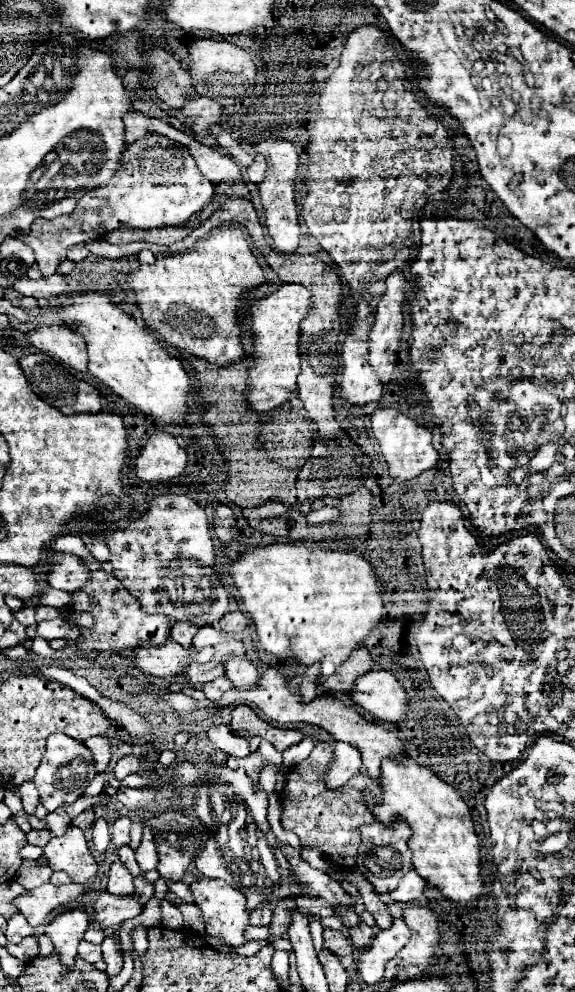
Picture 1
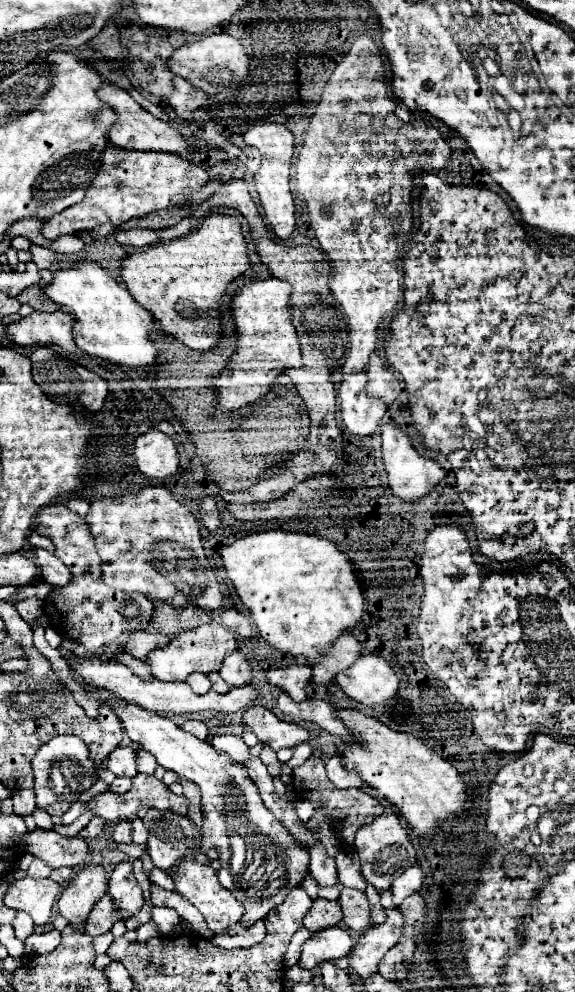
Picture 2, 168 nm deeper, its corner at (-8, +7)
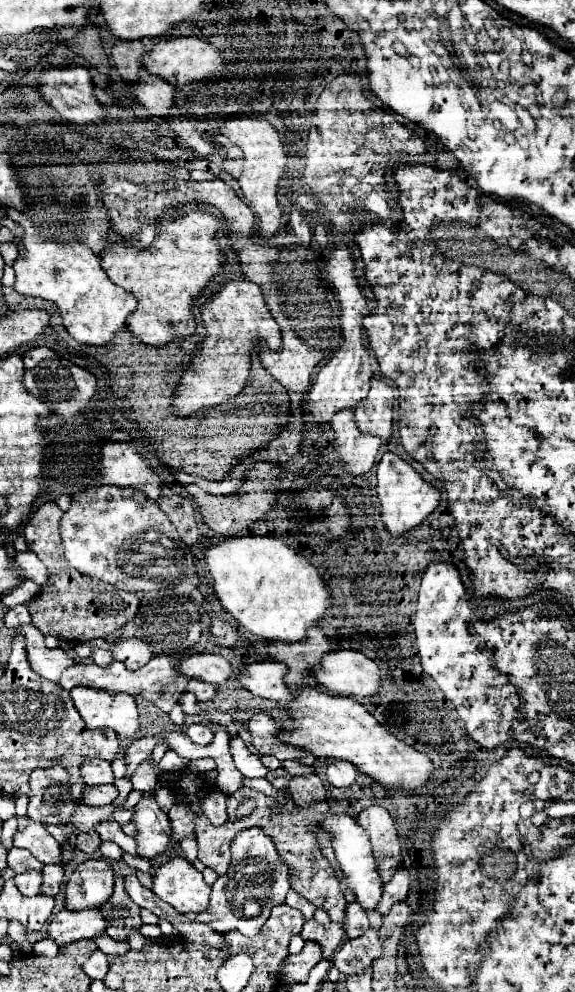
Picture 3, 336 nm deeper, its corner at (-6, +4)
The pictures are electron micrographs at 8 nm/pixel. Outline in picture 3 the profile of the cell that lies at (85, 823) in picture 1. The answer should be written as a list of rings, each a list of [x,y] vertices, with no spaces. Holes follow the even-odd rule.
[[[88,831],[88,833],[78,833],[76,837],[76,847],[84,853],[94,853],[100,847],[100,835],[96,831]]]

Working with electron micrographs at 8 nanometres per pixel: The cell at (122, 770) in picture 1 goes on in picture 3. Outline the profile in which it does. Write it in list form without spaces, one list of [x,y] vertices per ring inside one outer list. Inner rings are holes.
[[[92,759],[82,763],[82,779],[86,785],[102,785],[102,783],[112,783],[114,773],[112,773],[112,763],[110,761],[100,761]]]

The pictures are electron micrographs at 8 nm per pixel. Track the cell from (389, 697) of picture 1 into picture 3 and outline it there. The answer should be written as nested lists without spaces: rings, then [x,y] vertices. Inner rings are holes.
[[[342,649],[326,655],[322,663],[314,667],[314,677],[332,695],[342,697],[372,697],[382,685],[380,669],[374,659],[364,653]]]

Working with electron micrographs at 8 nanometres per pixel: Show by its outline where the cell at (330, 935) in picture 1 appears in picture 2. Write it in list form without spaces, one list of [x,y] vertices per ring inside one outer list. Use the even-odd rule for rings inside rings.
[[[338,926],[326,928],[304,942],[300,954],[300,966],[312,970],[322,962],[334,962],[338,958],[344,958],[350,952],[352,942],[354,940],[348,934],[348,930],[342,930]]]

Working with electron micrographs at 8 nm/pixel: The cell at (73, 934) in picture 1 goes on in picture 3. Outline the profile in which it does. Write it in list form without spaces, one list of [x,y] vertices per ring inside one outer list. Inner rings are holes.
[[[90,859],[82,863],[66,885],[64,907],[102,907],[114,889],[114,871],[106,859]]]

